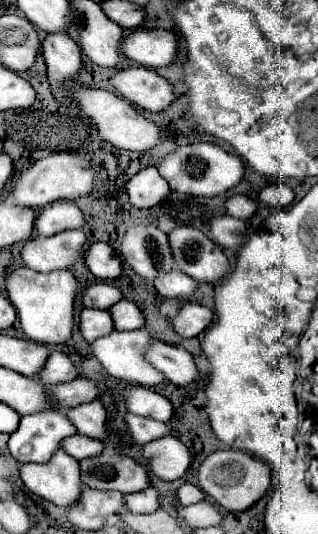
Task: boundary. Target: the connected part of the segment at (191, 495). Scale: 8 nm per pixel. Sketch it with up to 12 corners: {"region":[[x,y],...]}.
{"region":[[184,483],[178,489],[182,505],[194,505],[204,499],[200,487]]}

